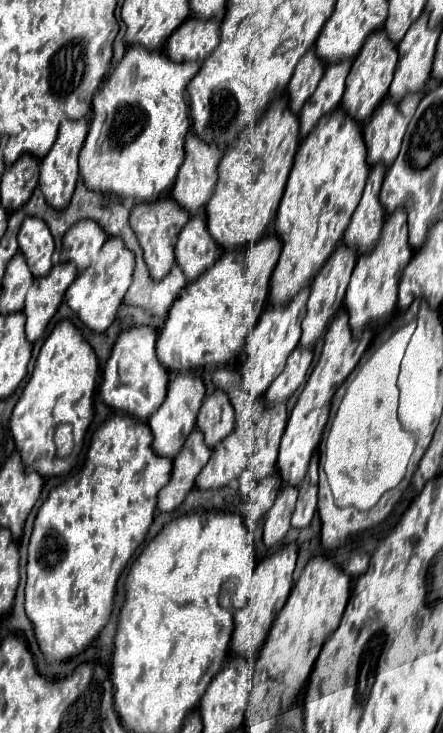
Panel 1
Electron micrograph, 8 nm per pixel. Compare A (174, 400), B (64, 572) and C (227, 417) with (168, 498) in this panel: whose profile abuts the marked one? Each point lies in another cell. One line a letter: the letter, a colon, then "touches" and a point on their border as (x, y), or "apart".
A: touches (183, 443)
B: touches (165, 485)
C: touches (204, 438)

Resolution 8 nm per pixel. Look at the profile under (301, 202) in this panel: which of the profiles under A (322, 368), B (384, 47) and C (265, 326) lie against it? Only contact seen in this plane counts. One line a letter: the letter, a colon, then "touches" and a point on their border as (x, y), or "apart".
A: apart
B: touches (350, 116)
C: touches (289, 301)

